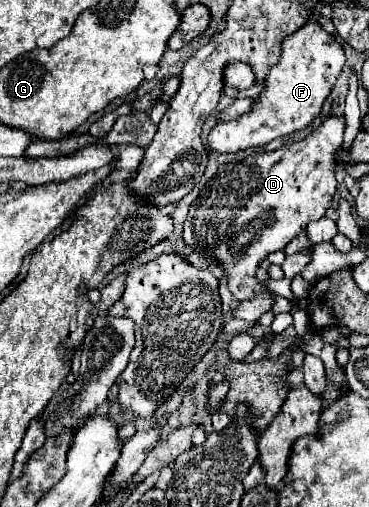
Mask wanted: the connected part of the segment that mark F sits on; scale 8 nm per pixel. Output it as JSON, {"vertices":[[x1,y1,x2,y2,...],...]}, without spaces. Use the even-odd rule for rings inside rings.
{"vertices":[[307,21,301,31,283,41,281,61,269,69,263,91,255,97,249,113,243,113,235,121,217,123,209,135,209,147,215,153,237,153,241,149,267,145,269,141,301,131,313,123,321,113,325,99,329,97,341,69,345,65,343,47,315,21]]}

